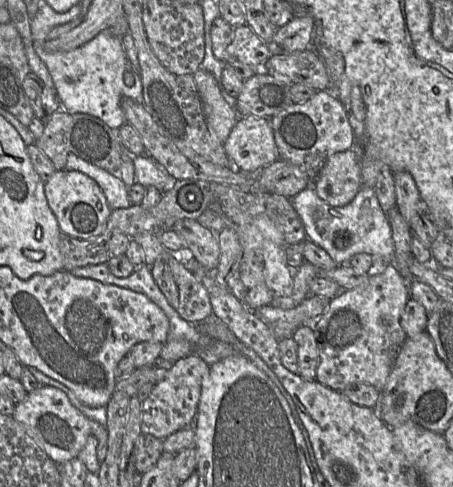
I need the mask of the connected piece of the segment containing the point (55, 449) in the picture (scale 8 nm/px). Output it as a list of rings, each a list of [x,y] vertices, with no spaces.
[[[42,385],[28,393],[22,402],[16,404],[12,416],[57,464],[78,457],[90,435],[94,435],[98,442],[108,444],[106,427],[87,418],[70,403],[67,395],[56,387]]]

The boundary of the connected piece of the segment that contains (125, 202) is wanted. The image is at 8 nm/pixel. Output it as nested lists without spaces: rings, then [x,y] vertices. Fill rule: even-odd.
[[[70,153],[67,157],[65,170],[80,171],[95,180],[102,189],[112,210],[125,209],[132,205],[125,183],[106,170],[83,160],[73,153]]]

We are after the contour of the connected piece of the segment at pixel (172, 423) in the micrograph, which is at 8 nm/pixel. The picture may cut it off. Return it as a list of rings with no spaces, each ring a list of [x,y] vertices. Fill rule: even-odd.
[[[195,354],[177,360],[165,378],[154,385],[150,395],[142,402],[141,432],[163,440],[194,425],[202,382],[209,370],[210,365]]]

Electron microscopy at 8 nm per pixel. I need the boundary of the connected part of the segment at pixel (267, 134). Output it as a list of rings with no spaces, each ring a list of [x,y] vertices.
[[[240,117],[223,147],[232,164],[243,172],[259,172],[279,159],[270,118]]]

